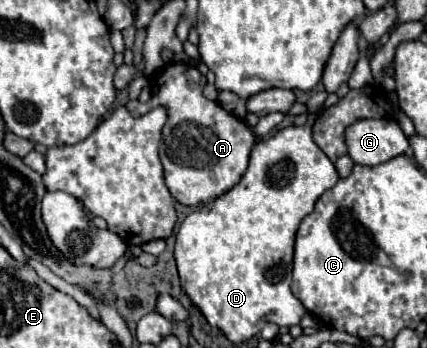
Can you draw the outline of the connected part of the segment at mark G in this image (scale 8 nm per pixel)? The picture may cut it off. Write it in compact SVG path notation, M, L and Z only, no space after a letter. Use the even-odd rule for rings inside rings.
M360 119L344 133L348 155L358 165L378 165L396 155L410 153L410 145L400 125L388 119Z

